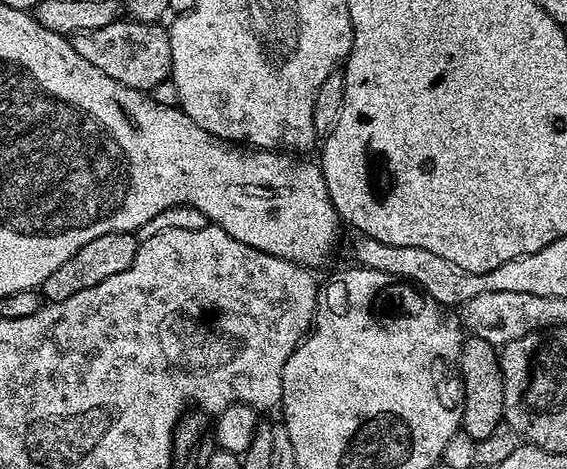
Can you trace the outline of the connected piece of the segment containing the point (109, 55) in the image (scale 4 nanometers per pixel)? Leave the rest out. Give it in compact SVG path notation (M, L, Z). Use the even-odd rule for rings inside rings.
M121 19L94 31L73 33L70 40L82 59L94 63L102 75L110 75L110 79L131 89L152 91L167 82L172 72L170 39L167 28L160 23Z

